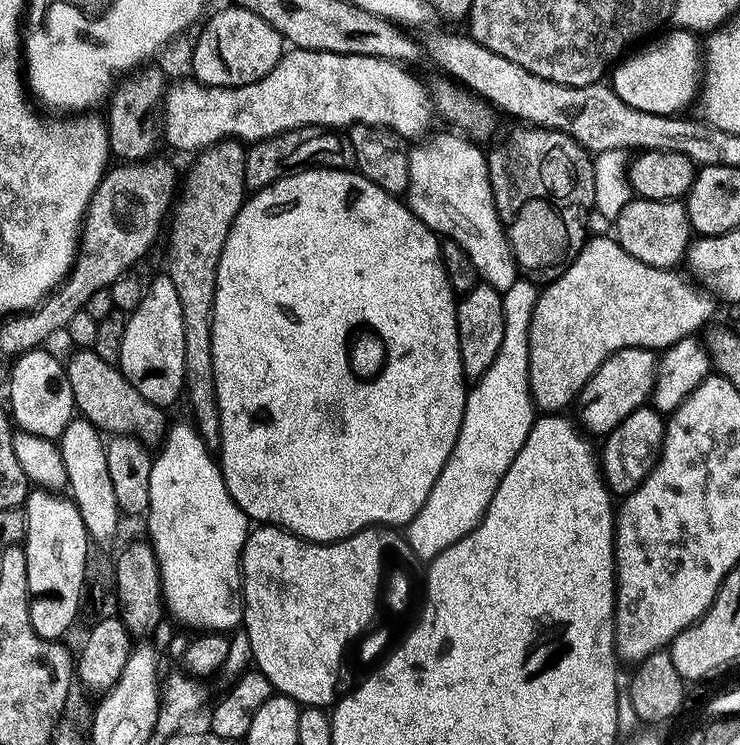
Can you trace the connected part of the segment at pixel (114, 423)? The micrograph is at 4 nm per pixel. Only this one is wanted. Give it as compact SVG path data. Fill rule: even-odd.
M76 350L66 360L70 390L74 390L76 411L95 428L112 436L137 436L143 444L156 446L166 435L165 409L147 401L128 381L119 367L103 360L96 350ZM108 431L108 432L107 432Z

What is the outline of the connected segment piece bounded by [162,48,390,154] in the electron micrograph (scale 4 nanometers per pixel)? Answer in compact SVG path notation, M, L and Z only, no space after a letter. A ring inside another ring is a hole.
M292 48L285 51L281 56L280 61L274 66L274 70L270 70L270 74L266 74L266 78L258 78L258 82L250 82L246 86L238 86L237 88L209 88L206 84L199 84L194 78L188 80L180 80L176 85L169 87L164 93L164 110L162 113L162 136L165 141L169 140L174 147L180 152L192 152L191 154L199 153L201 150L209 148L211 144L217 144L220 140L239 140L241 142L255 142L257 140L265 140L271 136L277 136L282 132L289 132L295 128L309 128L311 124L316 124L320 128L330 128L333 130L342 130L342 120L344 118L354 118L354 114L370 114L374 110L374 114L382 114L382 106L380 104L388 104L388 86L380 86L380 76L384 76L384 72L388 70L386 60L382 58L374 58L373 56L351 56L350 54L334 54L333 52L315 52L314 50L306 50L305 48ZM326 68L332 68L332 82L334 82L334 74L340 76L340 72L336 72L336 68L346 68L346 74L342 74L342 78L352 78L352 96L332 96L326 92L326 78L330 76L330 70L326 72Z

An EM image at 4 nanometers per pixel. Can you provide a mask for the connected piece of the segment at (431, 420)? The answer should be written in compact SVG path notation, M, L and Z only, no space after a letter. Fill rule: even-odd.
M305 168L276 180L270 186L253 191L244 201L234 218L234 226L230 226L230 234L226 238L226 246L222 250L222 258L218 262L218 278L216 279L216 297L212 311L212 354L214 378L216 379L217 406L221 416L221 446L218 451L218 463L224 473L224 481L234 498L234 502L246 515L249 521L261 525L274 524L293 532L301 540L314 544L333 544L335 540L344 540L369 526L385 526L384 524L407 525L409 520L418 514L422 502L426 502L426 494L430 494L430 486L438 478L442 466L450 458L454 442L458 438L458 430L462 426L462 369L460 367L460 346L458 326L454 323L454 293L451 284L446 282L444 263L438 251L438 240L435 235L403 203L396 204L397 197L382 190L374 182L356 170L343 168Z

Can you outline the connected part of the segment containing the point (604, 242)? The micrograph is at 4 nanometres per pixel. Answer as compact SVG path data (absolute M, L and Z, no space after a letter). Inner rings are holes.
M589 235L588 239L584 241L582 250L573 258L571 264L564 269L564 273L559 276L559 278L552 281L552 283L543 285L542 291L539 293L536 300L536 305L533 308L533 317L530 318L528 346L528 385L532 391L533 405L544 414L563 413L565 411L564 407L566 407L567 404L569 407L569 405L575 401L581 390L586 386L586 382L595 374L598 370L598 366L602 366L602 362L606 362L606 358L610 354L614 354L623 348L663 350L682 338L699 333L701 329L713 319L711 316L716 312L716 304L718 305L717 297L703 287L697 286L691 279L688 279L689 281L683 280L678 273L679 271L669 270L667 268L655 268L646 262L642 262L638 258L634 258L611 235Z

